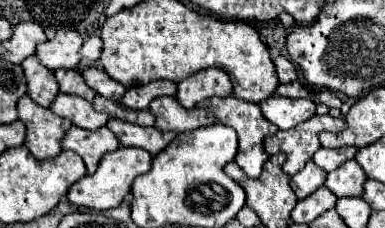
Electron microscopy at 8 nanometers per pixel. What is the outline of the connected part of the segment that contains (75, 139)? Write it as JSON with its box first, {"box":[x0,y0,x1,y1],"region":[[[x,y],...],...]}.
{"box":[61,127,119,173],"region":[[[71,127],[67,131],[67,135],[61,141],[63,149],[71,149],[75,153],[79,153],[85,161],[87,173],[95,173],[99,159],[107,153],[119,147],[117,137],[107,129],[101,127],[97,131],[87,131],[87,129],[79,129],[79,127]]]}

